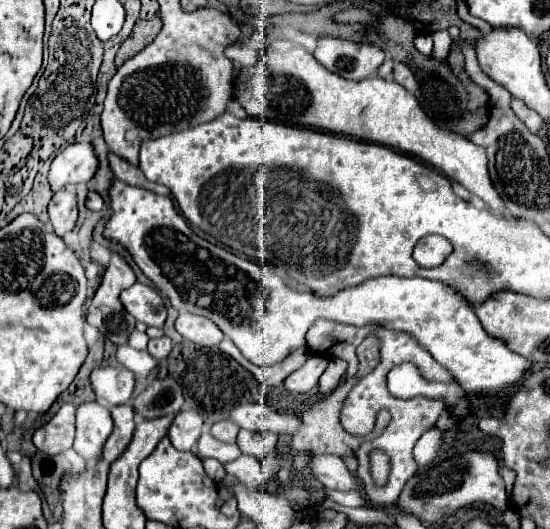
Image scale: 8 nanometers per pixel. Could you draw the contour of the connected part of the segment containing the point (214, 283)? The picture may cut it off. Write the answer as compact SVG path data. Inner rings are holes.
M117 178L111 180L109 186L109 200L111 200L111 218L105 224L103 236L111 242L121 244L135 264L141 268L141 272L169 298L171 306L179 312L191 312L205 316L213 320L225 336L229 336L243 356L259 366L271 366L287 358L293 350L306 344L307 330L311 324L319 318L333 320L341 324L357 324L357 328L363 328L367 324L377 324L381 328L389 328L395 332L405 332L411 338L419 342L421 348L425 348L441 366L445 366L451 376L461 384L463 390L475 392L475 394L487 394L487 392L499 392L509 384L515 384L523 378L525 370L531 366L523 356L507 350L507 346L495 338L491 338L481 322L477 320L471 304L455 286L449 286L439 280L427 280L427 278L401 278L401 276L379 276L369 278L367 282L341 290L335 296L321 298L313 292L299 292L295 288L289 288L283 280L273 276L269 268L263 268L261 264L235 256L221 246L215 246L203 238L199 238L183 220L183 216L177 214L173 200L169 196L159 196L155 192L127 186L119 182Z

